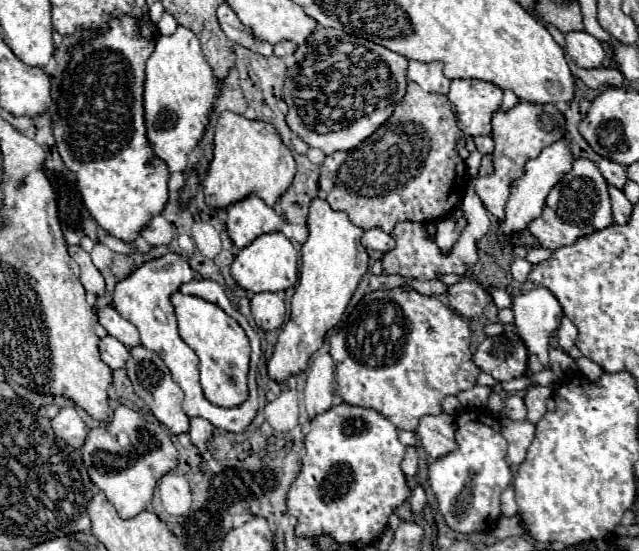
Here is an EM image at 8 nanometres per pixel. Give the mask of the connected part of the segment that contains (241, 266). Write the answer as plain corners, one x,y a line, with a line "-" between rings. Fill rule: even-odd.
268,232
258,236
252,244
238,252
236,260
232,262
232,276
238,284
242,284
248,292
280,292
288,290
298,280
298,254
292,242
282,232

